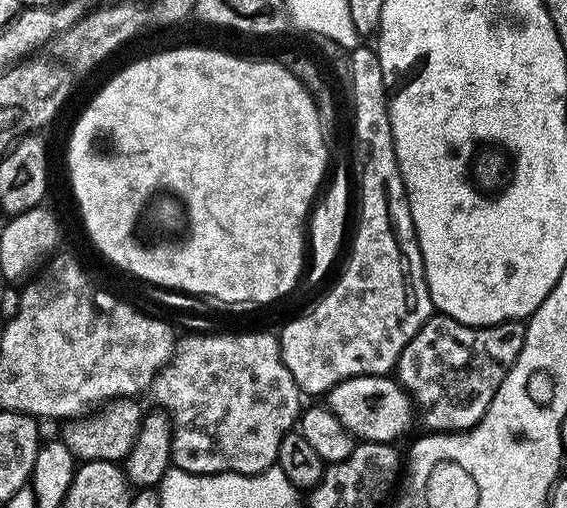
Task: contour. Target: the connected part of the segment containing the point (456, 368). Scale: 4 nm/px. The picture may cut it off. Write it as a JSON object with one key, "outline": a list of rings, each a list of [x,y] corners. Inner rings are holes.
{"outline":[[[432,313],[431,319],[417,332],[417,336],[405,344],[405,352],[401,352],[393,371],[399,385],[410,394],[412,403],[417,407],[418,417],[423,417],[428,431],[462,432],[481,421],[493,396],[497,396],[497,388],[501,388],[501,380],[505,380],[509,368],[521,352],[524,329],[522,321],[473,327],[444,314]]]}

